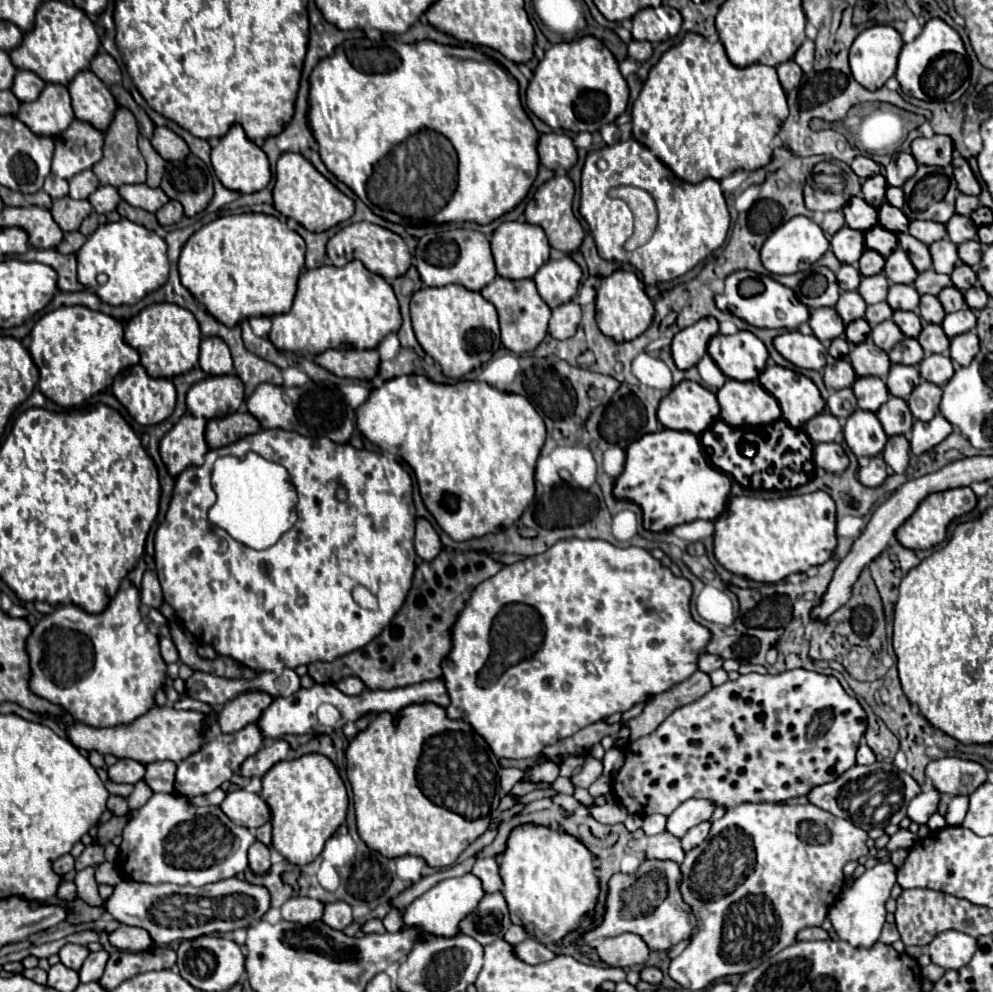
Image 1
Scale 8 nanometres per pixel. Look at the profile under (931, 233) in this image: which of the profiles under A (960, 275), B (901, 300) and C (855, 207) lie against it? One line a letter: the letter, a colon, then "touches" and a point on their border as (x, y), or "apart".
A: apart
B: apart
C: apart

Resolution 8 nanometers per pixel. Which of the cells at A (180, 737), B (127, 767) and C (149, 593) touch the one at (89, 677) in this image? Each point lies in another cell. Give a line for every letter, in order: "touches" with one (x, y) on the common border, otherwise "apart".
A: touches (115, 725)
B: apart
C: touches (140, 598)

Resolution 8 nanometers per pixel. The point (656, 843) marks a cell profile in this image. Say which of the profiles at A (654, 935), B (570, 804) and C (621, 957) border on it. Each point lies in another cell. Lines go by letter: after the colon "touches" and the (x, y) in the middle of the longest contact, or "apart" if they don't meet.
A: touches (663, 860)
B: apart
C: apart

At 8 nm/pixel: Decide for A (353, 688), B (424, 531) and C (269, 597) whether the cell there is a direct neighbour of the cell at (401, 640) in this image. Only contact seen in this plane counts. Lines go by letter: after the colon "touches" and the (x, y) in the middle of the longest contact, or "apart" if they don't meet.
A: touches (356, 677)
B: touches (433, 557)
C: touches (378, 634)

